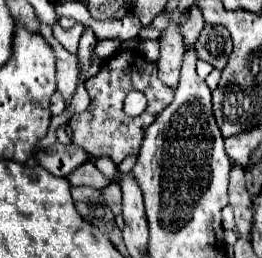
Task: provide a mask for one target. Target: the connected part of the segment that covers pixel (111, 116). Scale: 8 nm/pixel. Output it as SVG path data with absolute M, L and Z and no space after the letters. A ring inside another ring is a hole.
M138 49L118 51L116 55L102 61L98 75L86 79L84 87L90 95L90 105L84 113L72 115L70 119L72 143L84 147L84 151L94 157L110 157L114 165L120 165L126 157L140 153L146 127L150 127L156 115L160 115L160 111L164 111L164 107L168 107L168 103L174 99L174 91L158 79L156 63L148 61ZM130 91L142 91L148 99L144 113L138 117L128 117L124 113L124 99Z

